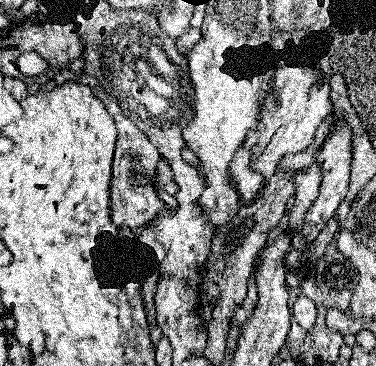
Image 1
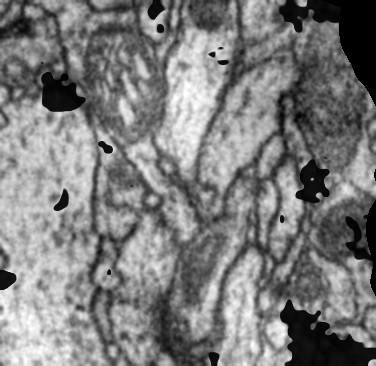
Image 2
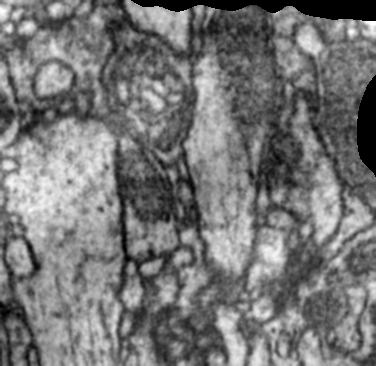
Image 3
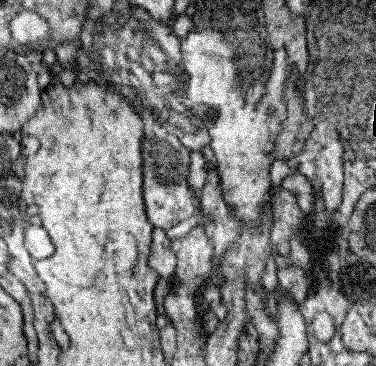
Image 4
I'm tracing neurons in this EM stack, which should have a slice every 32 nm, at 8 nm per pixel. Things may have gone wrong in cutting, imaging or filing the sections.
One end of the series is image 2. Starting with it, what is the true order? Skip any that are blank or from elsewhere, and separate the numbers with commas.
2, 1, 4, 3

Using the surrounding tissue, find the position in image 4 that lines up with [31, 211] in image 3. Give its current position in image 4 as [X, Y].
[52, 197]

